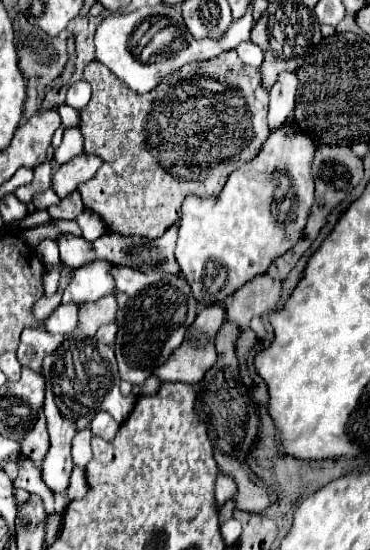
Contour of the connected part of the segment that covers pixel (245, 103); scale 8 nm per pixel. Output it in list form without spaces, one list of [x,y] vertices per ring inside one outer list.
[[[235,49],[223,51],[207,61],[189,63],[173,75],[185,75],[185,79],[173,81],[167,75],[153,91],[137,95],[99,61],[91,61],[83,71],[83,81],[91,85],[93,95],[91,101],[79,109],[79,131],[85,139],[85,153],[101,157],[103,165],[97,169],[97,175],[81,183],[77,191],[85,207],[95,211],[111,233],[123,237],[139,235],[145,239],[161,237],[167,227],[179,221],[181,203],[187,195],[215,197],[221,193],[227,177],[253,159],[271,133],[267,125],[269,93],[261,83],[261,73],[245,67]]]

